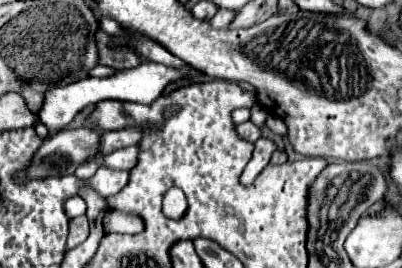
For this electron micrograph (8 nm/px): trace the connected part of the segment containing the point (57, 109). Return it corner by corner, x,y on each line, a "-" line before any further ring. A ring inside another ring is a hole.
146,61
146,63
142,63
142,65
134,67
134,69
118,71
114,75
110,75
110,77
104,77
104,79
86,77
82,81
76,81
74,85
64,85
64,87
58,87
58,89
50,89
50,93
46,93
46,97
44,97
42,109
38,111
38,119
48,127
48,133
58,133
88,105
96,105
98,101
106,101
106,99
150,105
152,101
156,101
164,93
164,89
170,83
176,83
180,79
196,79
196,77
202,77
202,75
204,75
202,71
198,71
198,69
190,67
190,65
184,65
180,69
170,69
166,65

